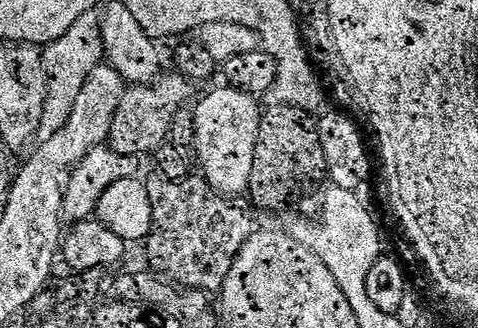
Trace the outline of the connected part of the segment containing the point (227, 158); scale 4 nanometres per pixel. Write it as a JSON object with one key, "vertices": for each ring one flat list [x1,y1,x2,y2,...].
{"vertices":[[229,84,223,87,204,95,194,110,196,158,199,163,202,161,201,173,212,188,227,196,242,196,250,188,264,110,258,107,259,99,255,95,235,90]]}

